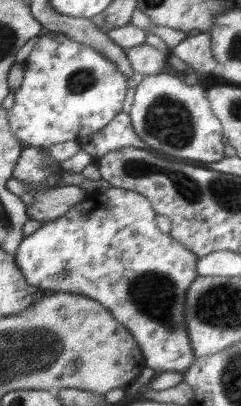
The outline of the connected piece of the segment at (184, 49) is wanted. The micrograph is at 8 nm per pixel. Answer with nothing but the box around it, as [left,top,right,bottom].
[171,32,218,74]

